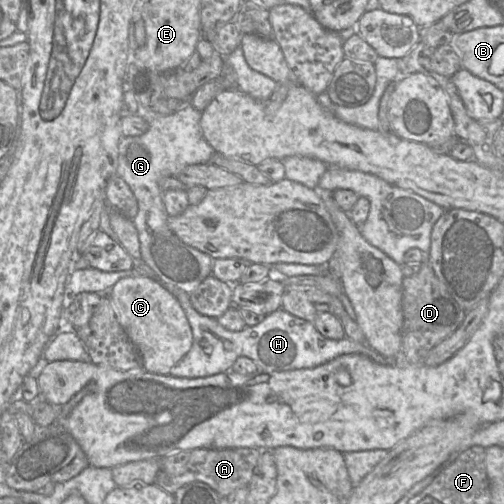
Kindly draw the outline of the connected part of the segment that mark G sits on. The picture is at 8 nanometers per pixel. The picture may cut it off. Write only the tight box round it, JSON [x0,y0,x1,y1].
[116,104,215,294]

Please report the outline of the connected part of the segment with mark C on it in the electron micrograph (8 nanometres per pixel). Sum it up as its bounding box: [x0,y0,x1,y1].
[109,276,191,374]

